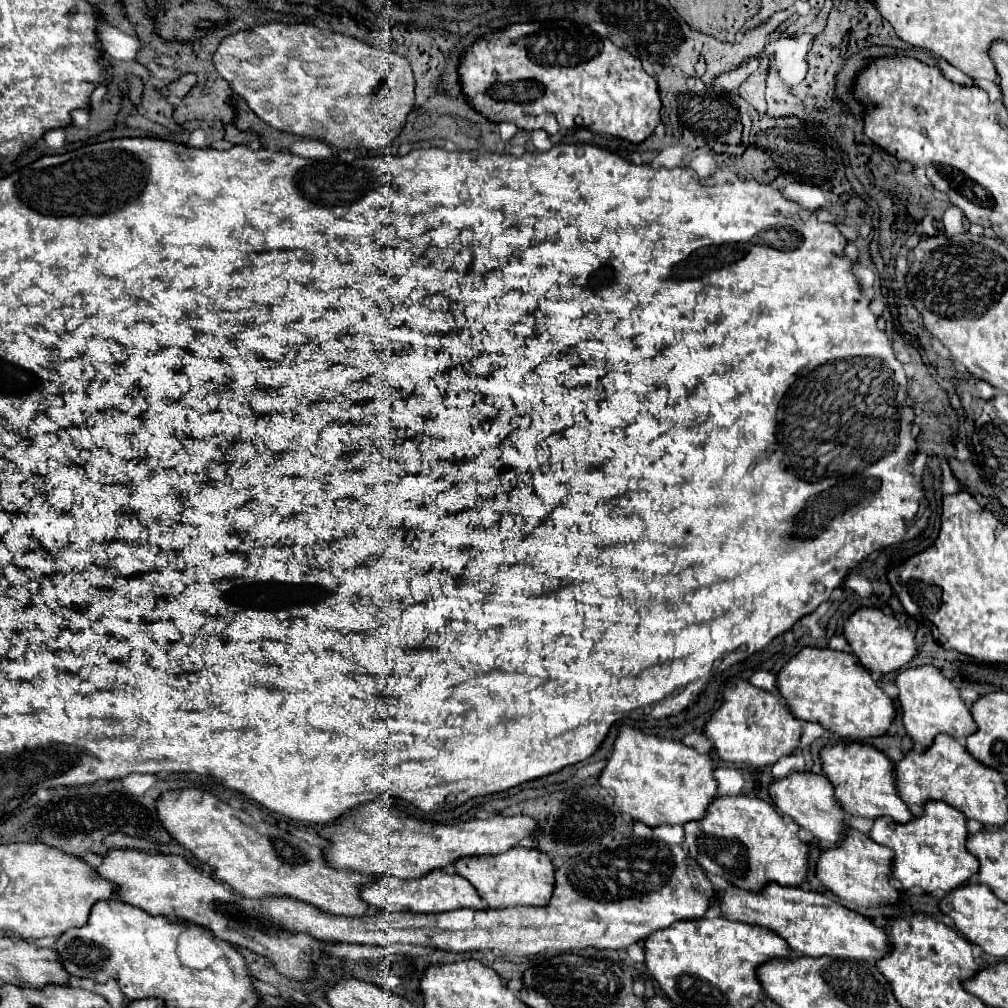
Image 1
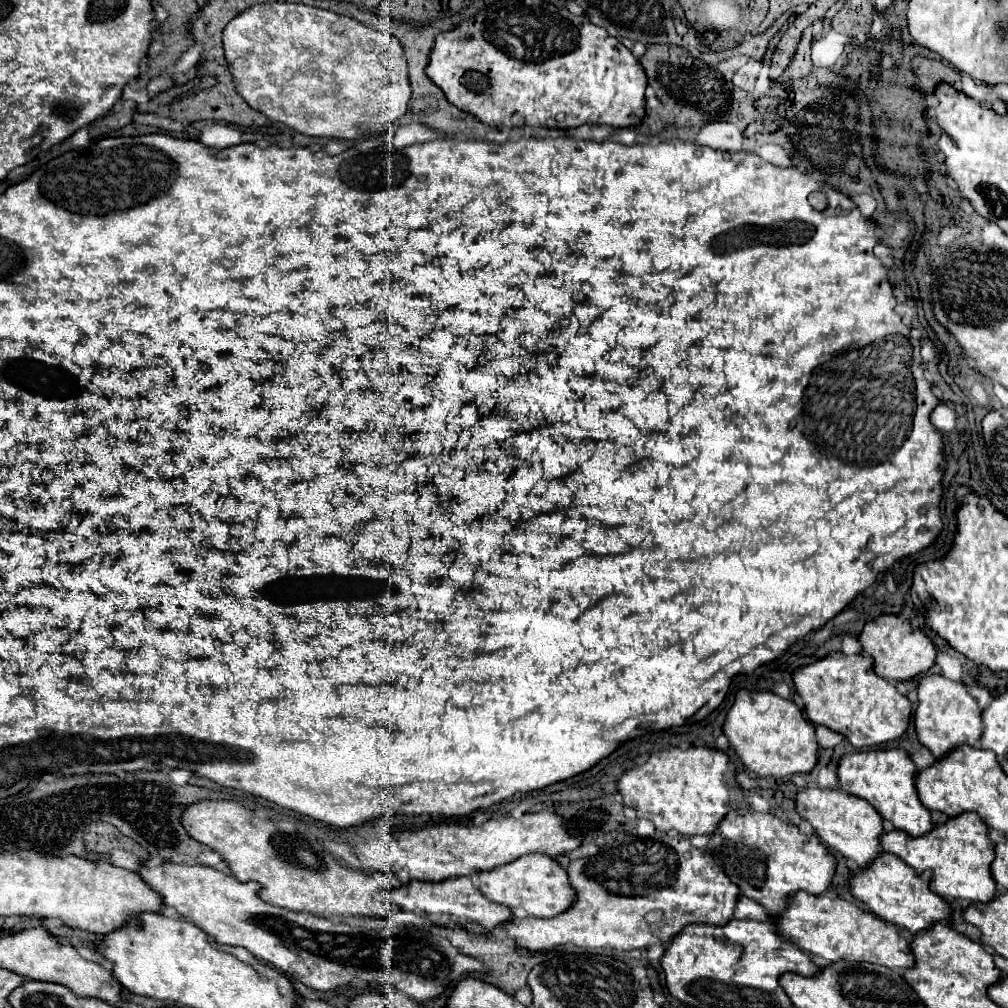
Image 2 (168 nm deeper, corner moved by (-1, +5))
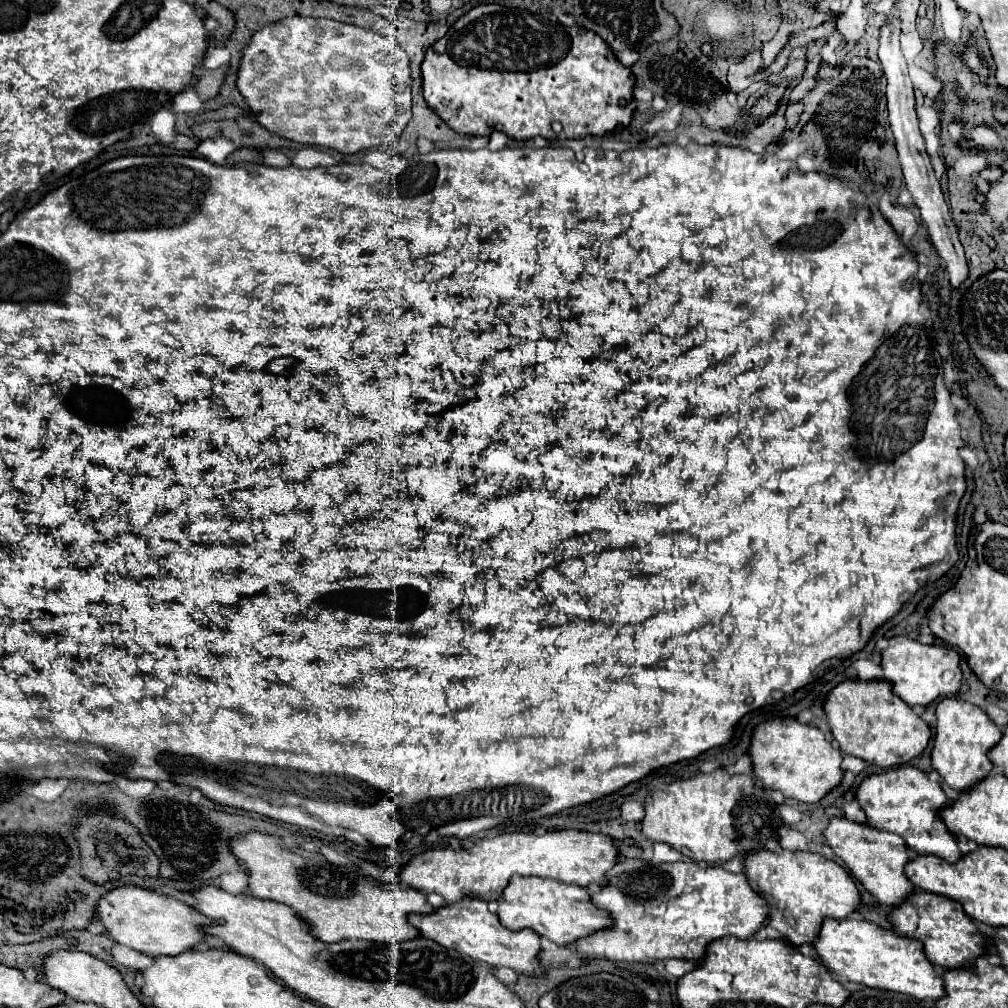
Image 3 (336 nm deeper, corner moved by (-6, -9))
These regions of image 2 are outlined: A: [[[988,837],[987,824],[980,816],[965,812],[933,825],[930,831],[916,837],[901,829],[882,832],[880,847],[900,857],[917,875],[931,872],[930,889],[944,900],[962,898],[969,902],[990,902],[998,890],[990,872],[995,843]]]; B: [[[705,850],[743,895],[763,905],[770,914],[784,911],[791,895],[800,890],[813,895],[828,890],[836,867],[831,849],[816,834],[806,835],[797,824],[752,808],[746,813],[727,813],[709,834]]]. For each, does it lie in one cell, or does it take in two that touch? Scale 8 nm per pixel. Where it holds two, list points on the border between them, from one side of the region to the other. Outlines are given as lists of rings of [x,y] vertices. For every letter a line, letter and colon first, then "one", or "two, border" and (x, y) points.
A: one
B: one

